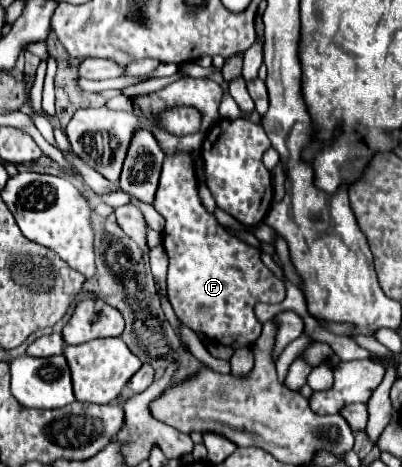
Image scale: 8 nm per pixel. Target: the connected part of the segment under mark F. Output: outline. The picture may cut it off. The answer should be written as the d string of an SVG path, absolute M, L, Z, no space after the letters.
M189 153L165 155L163 173L153 207L165 219L163 247L169 255L167 269L167 297L173 305L175 315L189 325L193 331L201 331L205 337L223 343L227 347L251 347L261 333L261 323L257 321L253 307L255 303L281 303L285 299L285 285L271 269L267 269L259 257L259 249L247 245L245 241L227 233L225 227L203 207L199 197L199 185L195 177L195 167Z

